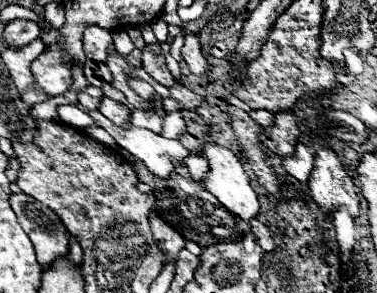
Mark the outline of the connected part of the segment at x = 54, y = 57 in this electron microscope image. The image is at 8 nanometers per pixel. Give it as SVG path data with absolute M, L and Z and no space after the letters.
M51 47L37 57L31 65L31 73L37 87L45 91L47 97L63 95L73 83L71 69L65 65L65 59L61 57L57 47Z

